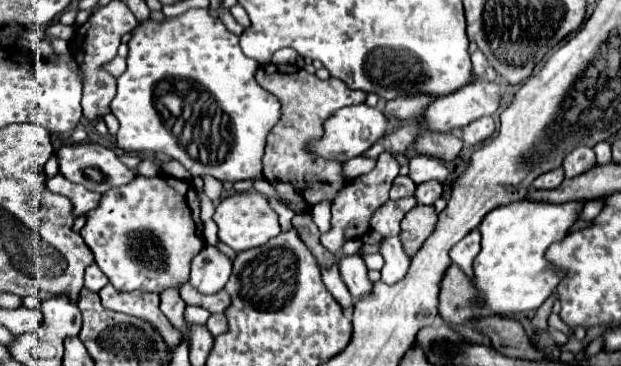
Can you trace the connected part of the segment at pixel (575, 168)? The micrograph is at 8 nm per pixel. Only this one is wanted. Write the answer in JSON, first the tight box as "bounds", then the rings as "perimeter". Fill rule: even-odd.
{"bounds":[563,148,597,178],"perimeter":[[[575,148],[563,160],[565,178],[575,178],[575,176],[579,176],[579,174],[595,168],[595,164],[597,164],[597,158],[595,158],[593,148]]]}

